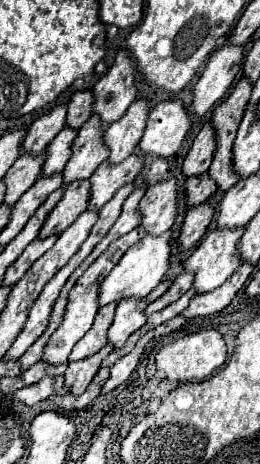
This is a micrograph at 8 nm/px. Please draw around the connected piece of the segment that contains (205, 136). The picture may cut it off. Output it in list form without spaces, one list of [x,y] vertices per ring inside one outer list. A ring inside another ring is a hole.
[[[205,124],[197,138],[193,140],[193,146],[183,162],[183,176],[201,176],[201,172],[209,170],[209,164],[213,160],[215,152],[215,134],[211,124]]]

